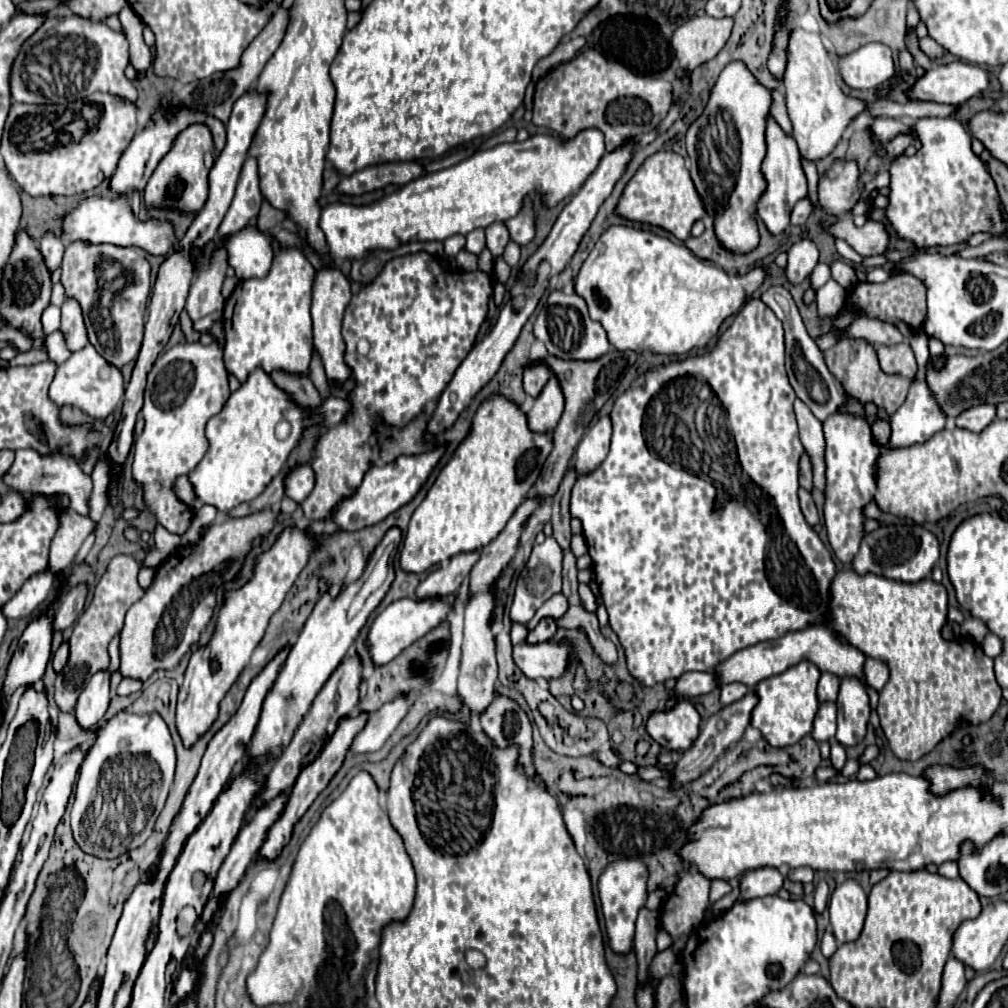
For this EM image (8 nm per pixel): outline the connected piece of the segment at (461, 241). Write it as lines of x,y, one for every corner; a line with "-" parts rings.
453,235
453,237
445,239
443,243
445,243
445,253
451,255
451,257
455,257
465,247
465,237
463,235

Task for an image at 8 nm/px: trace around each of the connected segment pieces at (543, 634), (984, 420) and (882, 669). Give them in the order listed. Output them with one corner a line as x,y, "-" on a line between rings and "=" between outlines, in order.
543,619
543,623
539,623
539,627
535,627
535,631
529,631
527,643
537,645
537,643
545,643
549,639
553,639
557,631
557,623
553,619
=
977,405
977,407
971,407
971,409
963,411
961,415
957,415
955,417
955,425
977,433
977,431
983,431
993,419
995,419
995,407
=
867,657
865,665
863,665
863,675
865,675
865,683
869,687
873,687
875,691
881,691
883,685
887,683
887,679
889,679
889,669
883,661

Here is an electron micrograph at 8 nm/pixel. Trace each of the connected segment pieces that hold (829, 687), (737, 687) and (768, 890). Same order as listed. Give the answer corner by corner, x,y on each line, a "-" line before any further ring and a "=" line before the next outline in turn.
821,673
819,687
817,687
817,697
819,697
819,701
821,701
821,703
825,703
825,701
835,701
837,691
839,691
839,677
837,677
837,675
=
731,683
731,685
721,685
721,705
731,705
739,699
743,699
749,693
749,687
741,685
741,683
=
759,867
743,873
739,881
739,901
751,901
765,895
775,895
783,885
783,877
773,867

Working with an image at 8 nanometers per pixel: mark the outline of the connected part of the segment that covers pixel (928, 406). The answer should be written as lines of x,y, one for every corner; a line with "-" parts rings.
897,321
895,325
909,339
910,346
916,358
918,371
915,377
913,377
913,385
909,387
909,393
907,393
905,403
891,417
891,439
889,439
889,447
909,447
909,445
915,445
915,443
925,443
929,437
933,437
935,433
939,433
945,427
945,413
939,407
933,391
929,389
929,385
925,382
925,368
929,358
929,336
925,332
911,334
909,327
903,321

